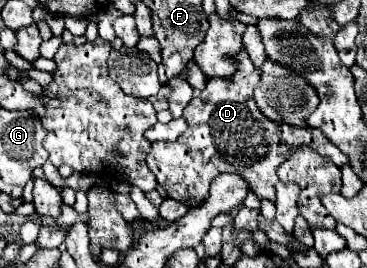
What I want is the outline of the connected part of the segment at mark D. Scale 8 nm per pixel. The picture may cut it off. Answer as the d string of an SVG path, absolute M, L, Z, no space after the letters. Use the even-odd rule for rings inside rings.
M241 49L241 53L235 59L237 73L231 79L209 79L201 97L193 99L187 105L187 131L179 135L175 143L153 143L151 153L147 155L147 163L159 179L159 185L167 191L169 197L181 201L187 207L197 207L199 203L203 203L209 195L211 181L223 172L238 173L259 200L273 201L277 167L299 145L313 143L313 147L337 167L349 163L347 155L343 155L325 135L267 119L253 99L253 91L259 85L259 71L255 69L245 49ZM243 137L249 137L249 145Z

